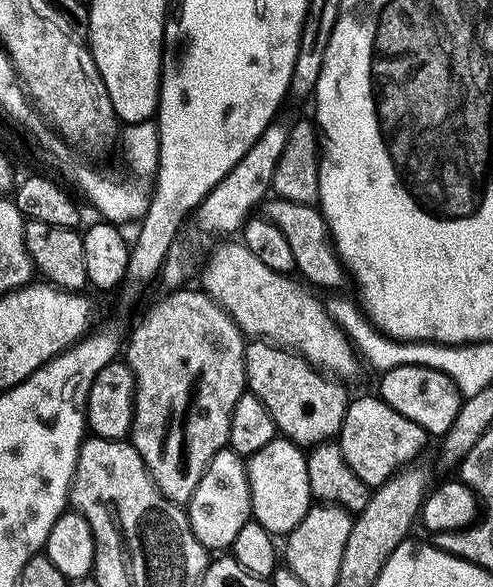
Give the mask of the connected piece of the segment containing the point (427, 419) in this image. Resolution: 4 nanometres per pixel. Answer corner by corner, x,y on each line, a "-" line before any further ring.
397,366
385,371
378,382
377,393
400,416
408,416
420,428
424,428
427,435
441,436
452,428
456,416
462,407
463,394
458,391
456,384
444,372
433,370
427,366

